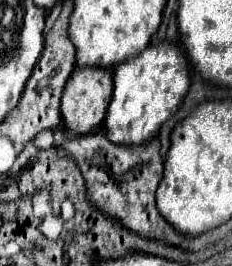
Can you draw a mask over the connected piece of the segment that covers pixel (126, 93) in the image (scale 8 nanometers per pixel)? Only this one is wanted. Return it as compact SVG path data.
M167 41L151 43L137 57L131 57L119 63L113 69L113 99L109 103L107 117L105 117L105 131L109 141L121 143L121 145L141 145L149 141L159 131L161 123L165 123L177 111L187 89L189 89L189 61L185 53L173 43L167 43Z

